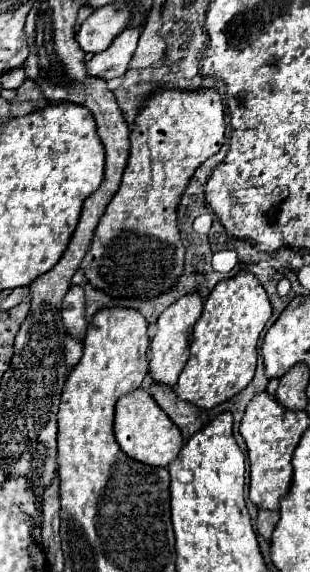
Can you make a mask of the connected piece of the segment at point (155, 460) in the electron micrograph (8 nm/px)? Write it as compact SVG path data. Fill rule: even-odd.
M135 389L117 401L115 437L117 437L119 447L129 457L133 457L145 465L153 465L153 467L167 467L171 461L177 459L177 455L183 447L181 431L165 415L165 411L155 403L153 395L147 389Z

